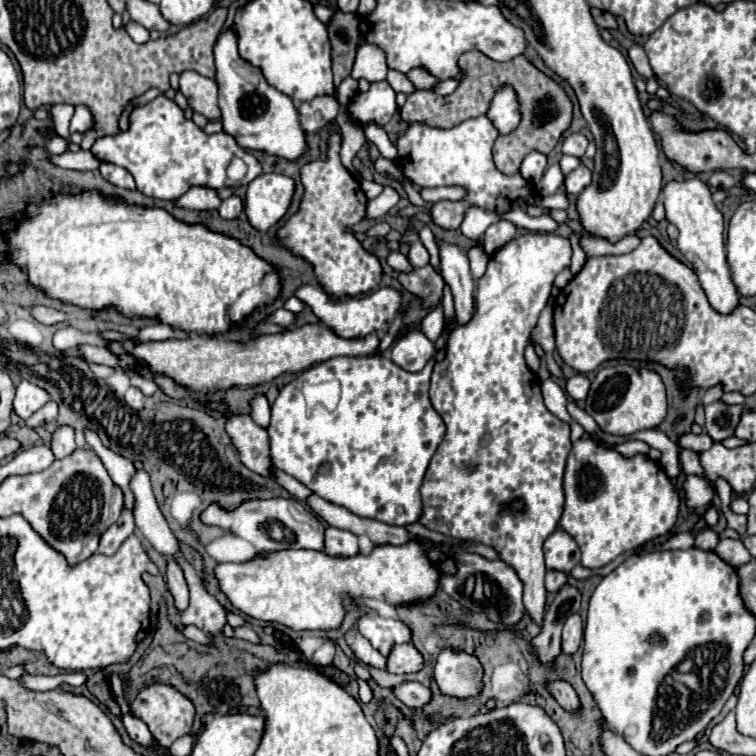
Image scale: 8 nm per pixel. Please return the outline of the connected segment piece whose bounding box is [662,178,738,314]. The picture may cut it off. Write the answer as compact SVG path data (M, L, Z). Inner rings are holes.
M700 178L692 180L670 180L664 186L662 200L666 206L666 218L672 222L678 230L678 248L684 254L686 262L698 272L698 280L714 306L714 310L728 314L738 306L738 294L730 278L730 270L726 264L726 250L724 250L724 220L722 212L716 208L712 194L708 190L708 184L704 184Z

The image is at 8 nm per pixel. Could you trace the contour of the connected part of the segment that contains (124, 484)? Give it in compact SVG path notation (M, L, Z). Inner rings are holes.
M86 430L86 442L94 448L94 452L102 460L102 464L108 468L108 474L112 476L112 480L122 488L122 492L124 492L124 508L134 510L136 498L134 498L134 494L130 490L130 480L138 472L138 468L130 460L126 460L124 456L118 456L110 448L104 448L94 430Z

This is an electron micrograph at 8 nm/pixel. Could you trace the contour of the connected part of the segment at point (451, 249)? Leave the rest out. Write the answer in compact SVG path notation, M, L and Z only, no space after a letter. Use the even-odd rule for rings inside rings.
M438 240L440 262L442 262L442 278L448 282L454 294L456 320L458 324L468 324L474 312L474 278L470 274L468 256L454 244L446 244Z

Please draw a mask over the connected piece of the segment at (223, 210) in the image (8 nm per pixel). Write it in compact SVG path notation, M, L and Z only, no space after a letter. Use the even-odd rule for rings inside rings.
M230 196L230 198L226 198L226 200L222 202L222 206L218 208L220 216L226 218L226 220L238 218L238 216L242 214L242 210L244 210L244 202L242 202L240 196Z

